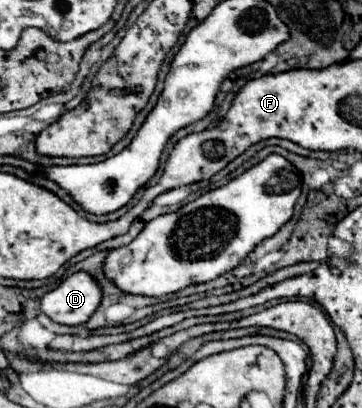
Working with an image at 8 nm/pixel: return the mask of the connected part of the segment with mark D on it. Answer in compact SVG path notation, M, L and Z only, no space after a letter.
M77 272L41 298L41 310L57 324L85 324L101 304L101 286L93 276Z

